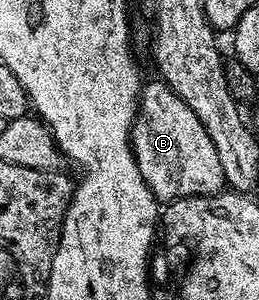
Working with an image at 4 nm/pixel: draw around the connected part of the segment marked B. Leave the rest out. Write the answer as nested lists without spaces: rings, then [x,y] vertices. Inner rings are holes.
[[[147,82],[138,100],[138,115],[130,131],[134,166],[140,169],[148,189],[159,201],[219,194],[226,178],[214,154],[210,134],[206,132],[200,117],[172,88],[167,87],[165,82],[157,82]]]

